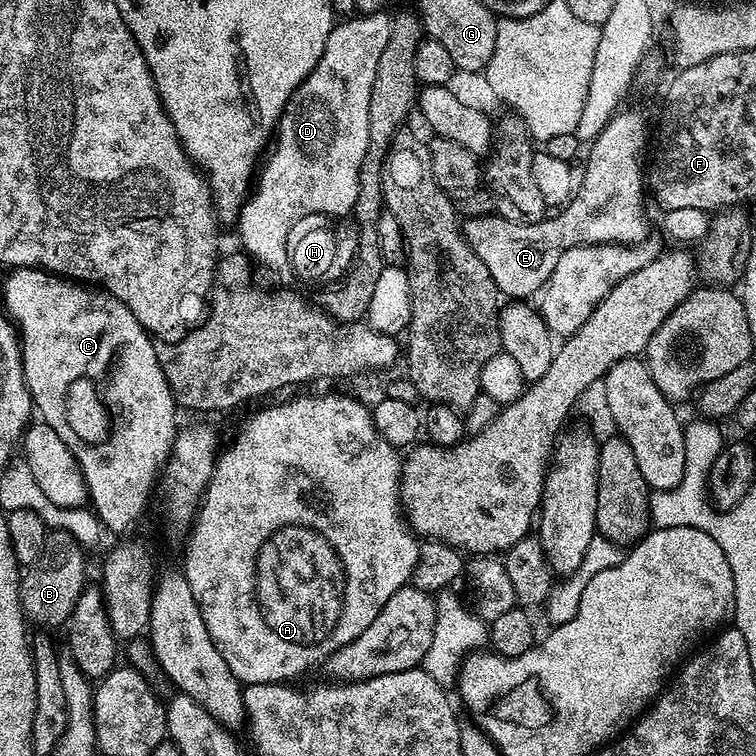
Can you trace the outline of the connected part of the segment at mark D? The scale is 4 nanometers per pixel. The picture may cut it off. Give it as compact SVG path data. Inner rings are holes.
M381 10L356 14L345 20L348 20L345 24L333 23L318 66L314 66L312 73L288 99L288 105L276 123L274 139L259 165L250 198L244 201L238 213L243 251L265 269L287 265L284 236L288 236L288 228L292 228L296 216L304 216L304 212L344 212L344 208L355 209L358 202L360 171L370 142L370 94L374 70L378 70L378 58L382 58L382 50L390 39L392 16Z

